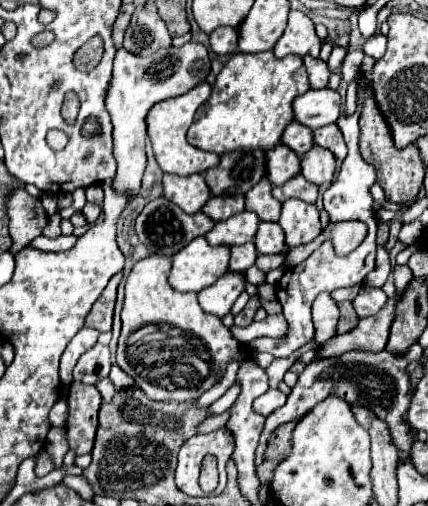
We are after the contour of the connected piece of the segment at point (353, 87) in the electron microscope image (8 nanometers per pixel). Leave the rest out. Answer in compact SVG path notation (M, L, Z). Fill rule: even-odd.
M355 77L351 83L348 84L345 102L345 115L352 115L357 106L358 101L358 83L357 77Z

